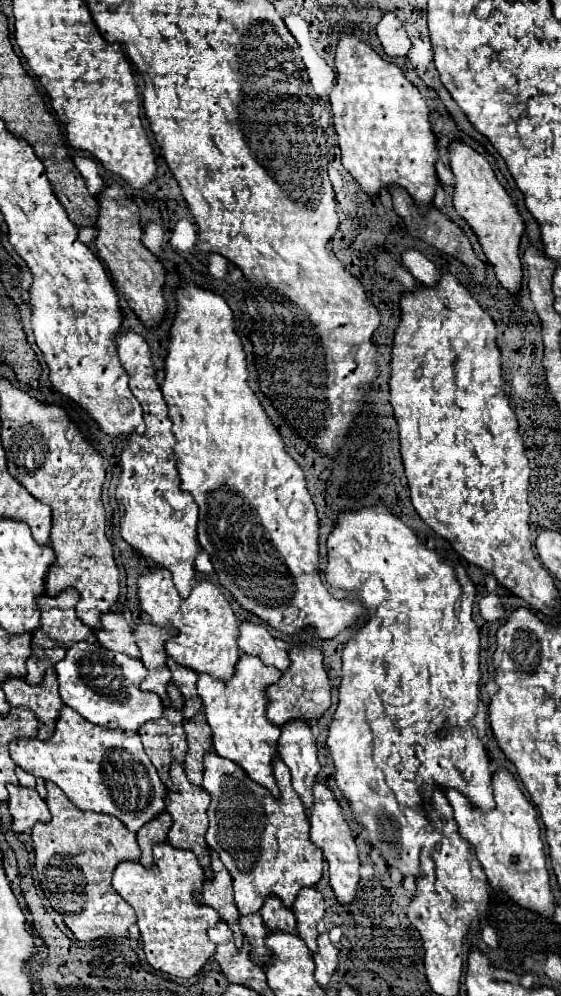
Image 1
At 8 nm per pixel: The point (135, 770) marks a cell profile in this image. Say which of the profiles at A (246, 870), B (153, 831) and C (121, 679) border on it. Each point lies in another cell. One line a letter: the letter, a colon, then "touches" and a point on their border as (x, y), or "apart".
A: apart
B: touches (150, 820)
C: touches (99, 724)

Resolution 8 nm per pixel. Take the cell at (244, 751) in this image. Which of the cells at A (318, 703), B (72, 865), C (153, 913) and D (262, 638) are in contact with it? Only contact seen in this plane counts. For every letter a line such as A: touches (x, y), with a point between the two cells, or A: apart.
A: touches (267, 703)
B: apart
C: apart
D: touches (263, 662)

